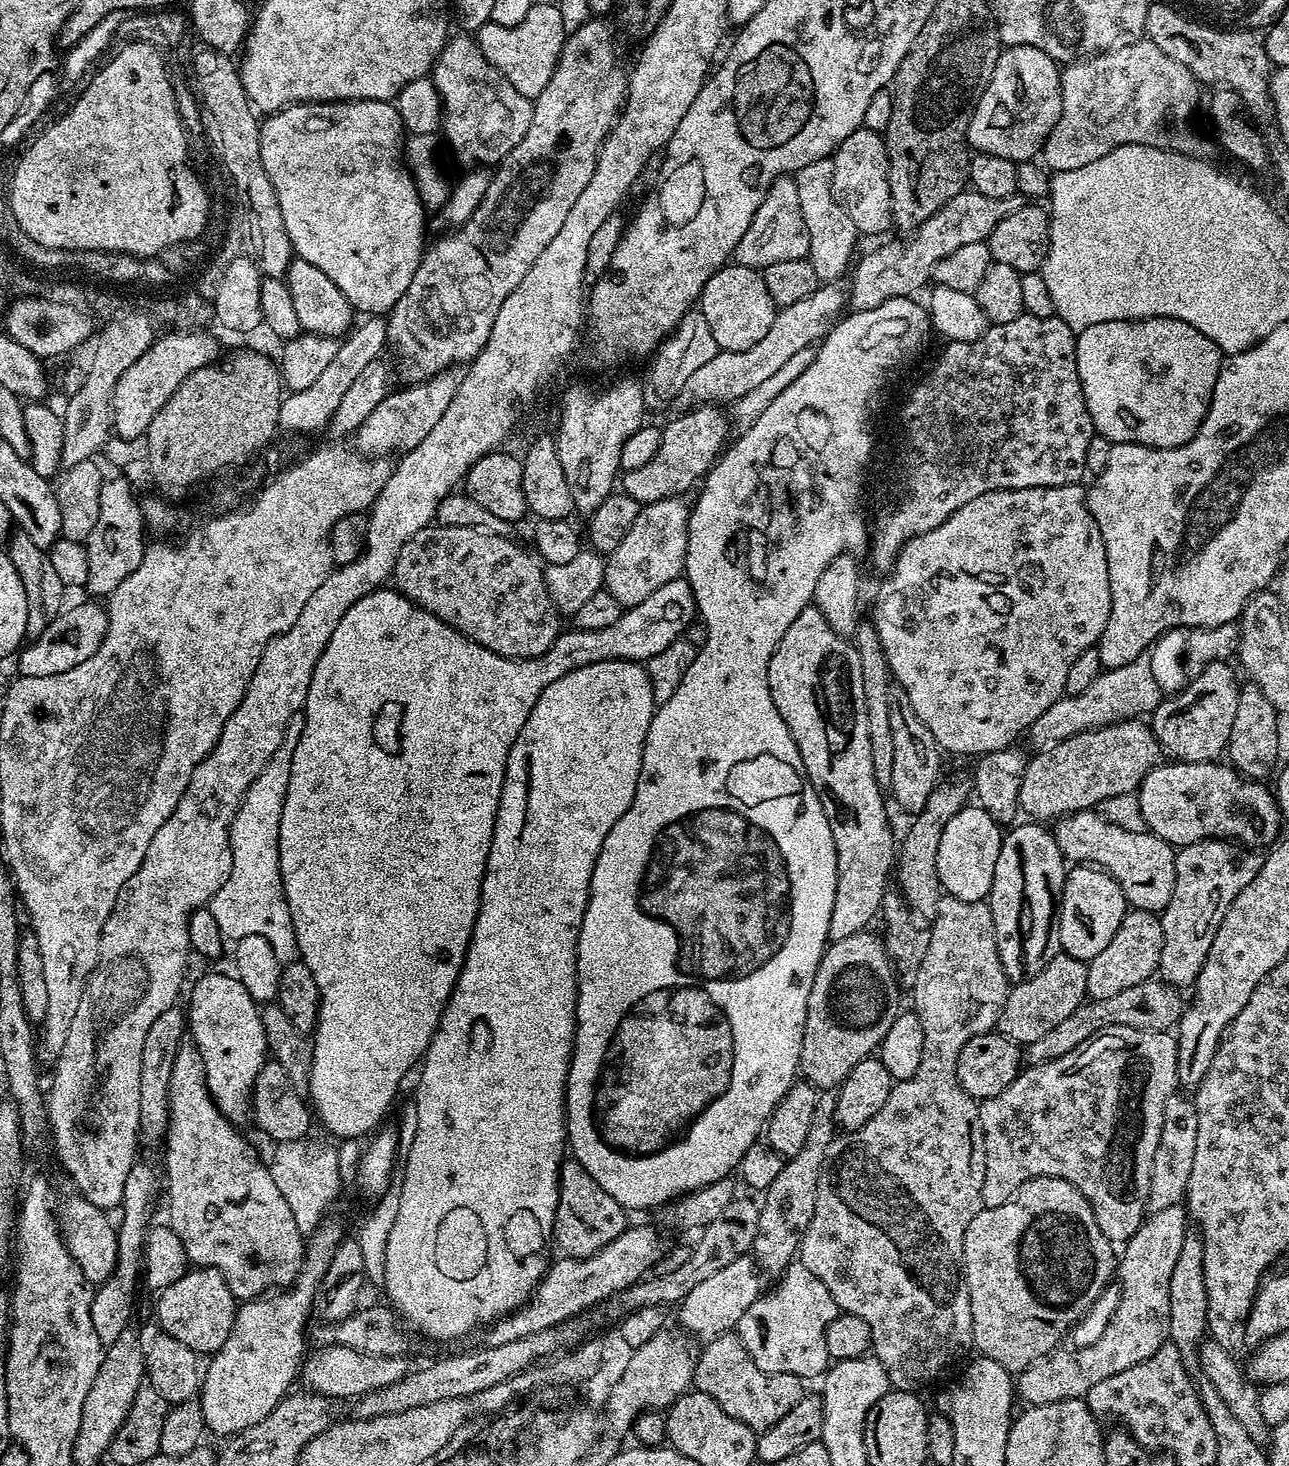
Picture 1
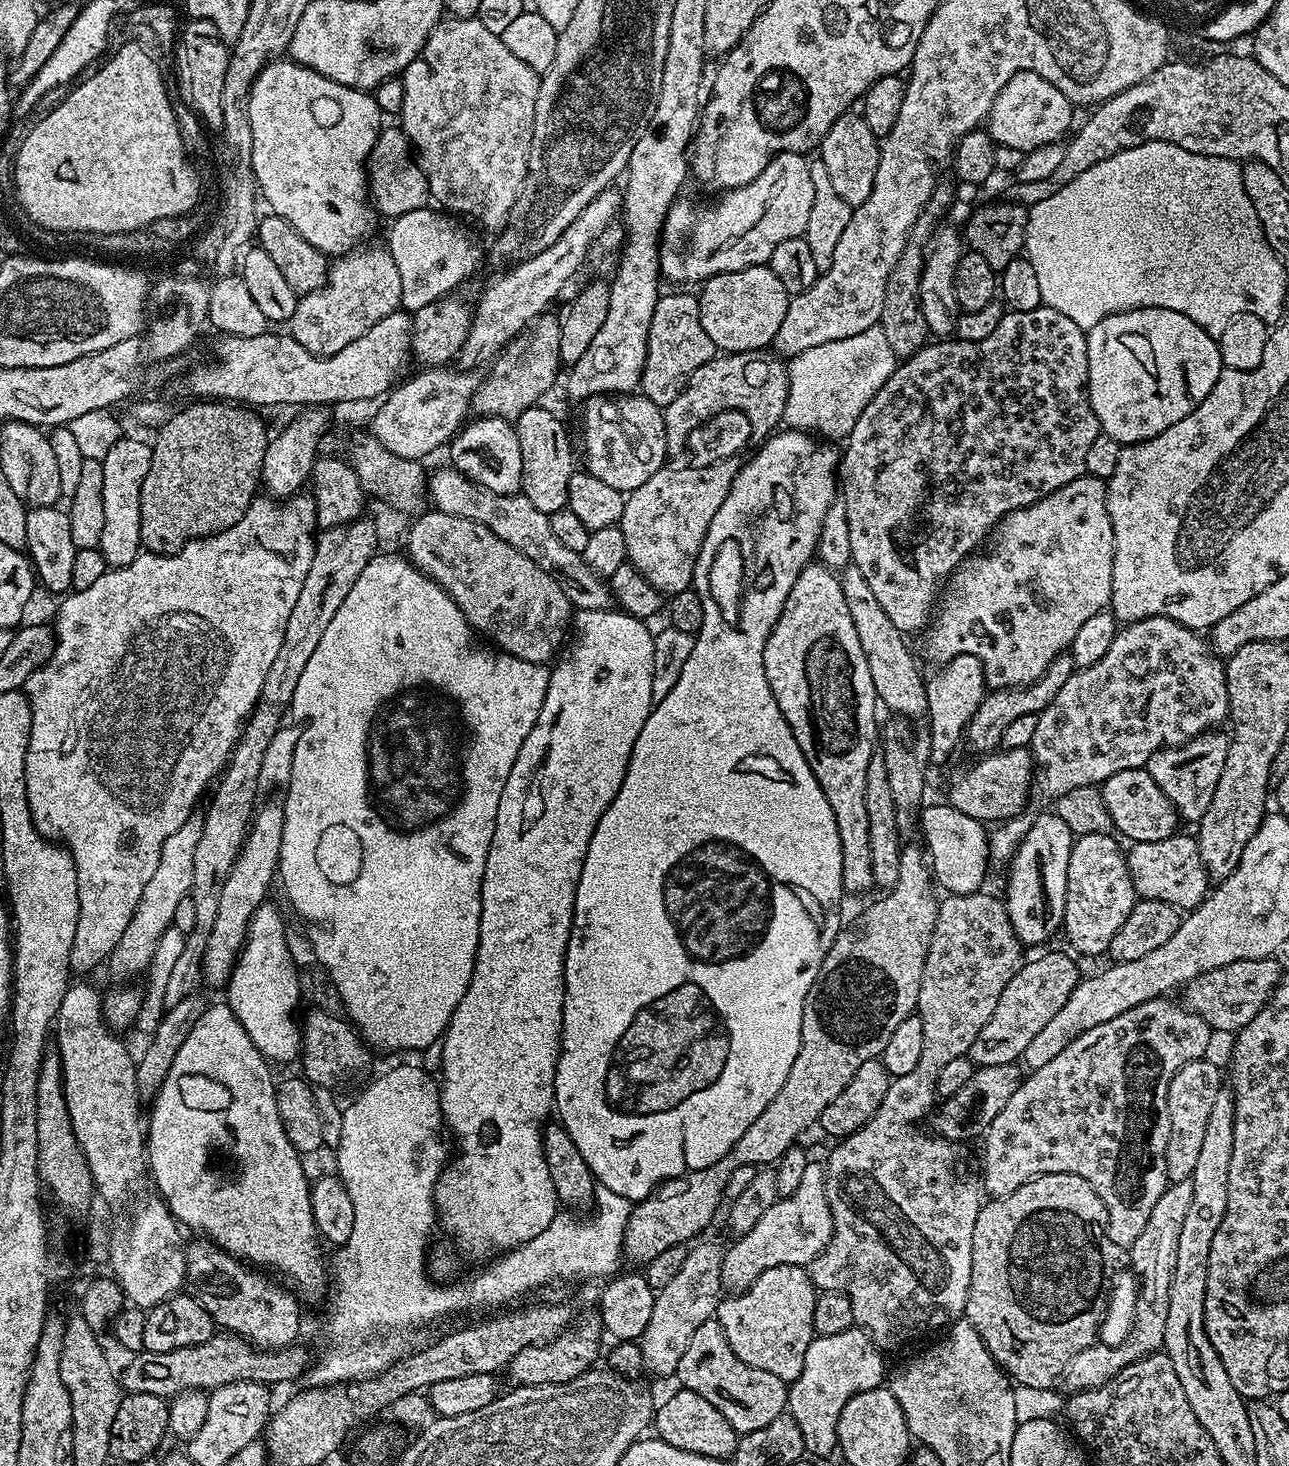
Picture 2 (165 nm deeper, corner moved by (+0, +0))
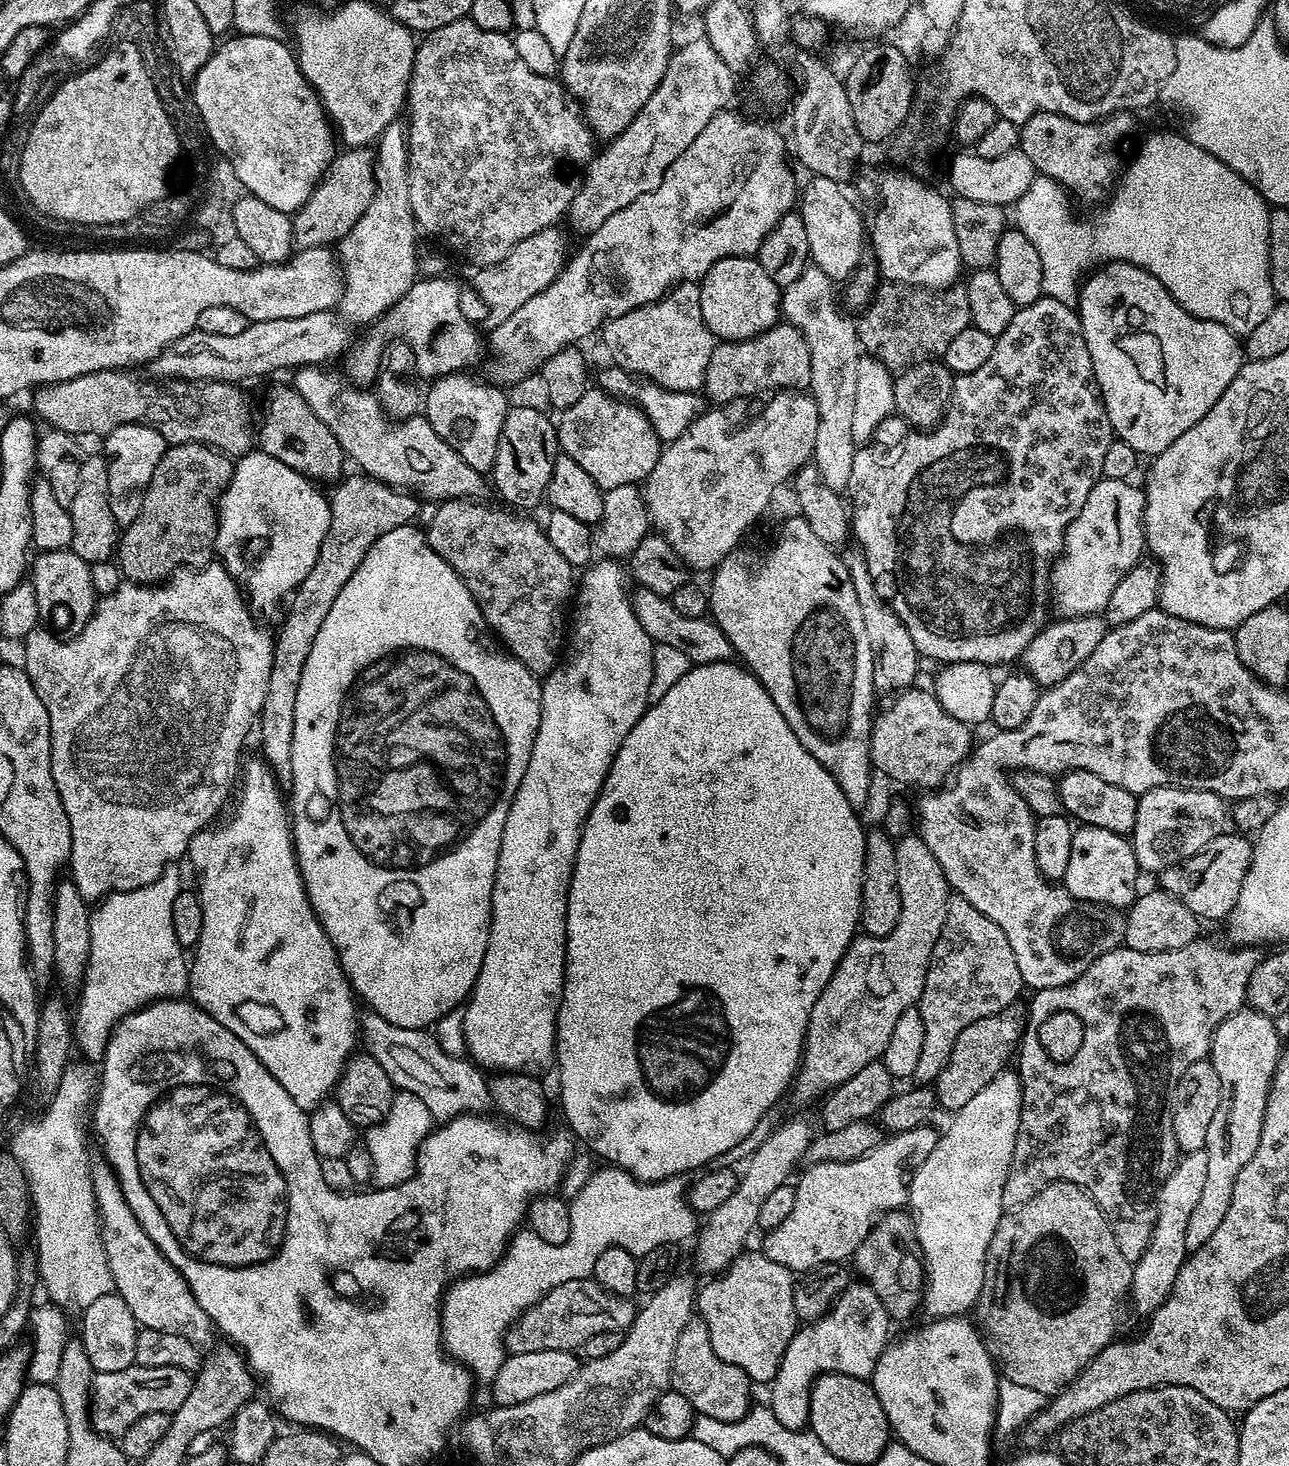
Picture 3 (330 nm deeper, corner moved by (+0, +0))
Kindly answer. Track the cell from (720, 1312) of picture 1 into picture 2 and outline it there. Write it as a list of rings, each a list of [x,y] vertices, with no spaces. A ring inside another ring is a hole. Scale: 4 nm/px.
[[[809,1162],[798,1190],[794,1190],[794,1194],[789,1196],[781,1196],[774,1202],[774,1206],[770,1206],[770,1210],[766,1210],[766,1214],[762,1214],[762,1218],[758,1218],[758,1223],[750,1231],[739,1233],[738,1238],[733,1239],[736,1241],[724,1248],[720,1283],[729,1293],[739,1294],[743,1292],[758,1277],[766,1274],[766,1270],[774,1270],[774,1266],[811,1265],[812,1260],[818,1258],[818,1254],[822,1254],[822,1250],[826,1250],[834,1230],[834,1218],[830,1212],[830,1202],[826,1198],[824,1170],[823,1163]]]

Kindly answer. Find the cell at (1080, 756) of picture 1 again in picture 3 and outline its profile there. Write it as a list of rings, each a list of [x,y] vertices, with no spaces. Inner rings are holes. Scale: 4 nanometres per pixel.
[[[920,686],[901,691],[889,700],[892,701],[875,713],[872,722],[873,769],[900,784],[913,784],[919,790],[940,787],[968,759],[974,747],[973,729],[948,714],[935,695],[931,691],[923,692]]]

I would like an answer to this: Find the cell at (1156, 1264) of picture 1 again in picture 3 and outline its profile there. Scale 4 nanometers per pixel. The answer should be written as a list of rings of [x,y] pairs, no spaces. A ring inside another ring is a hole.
[[[1185,1152],[1176,1161],[1175,1168],[1166,1178],[1156,1196],[1156,1221],[1154,1234],[1140,1260],[1135,1261],[1132,1270],[1131,1295],[1140,1300],[1149,1300],[1152,1306],[1161,1304],[1170,1294],[1174,1278],[1184,1265],[1190,1249],[1186,1246],[1186,1225],[1202,1189],[1206,1183],[1206,1153]]]

